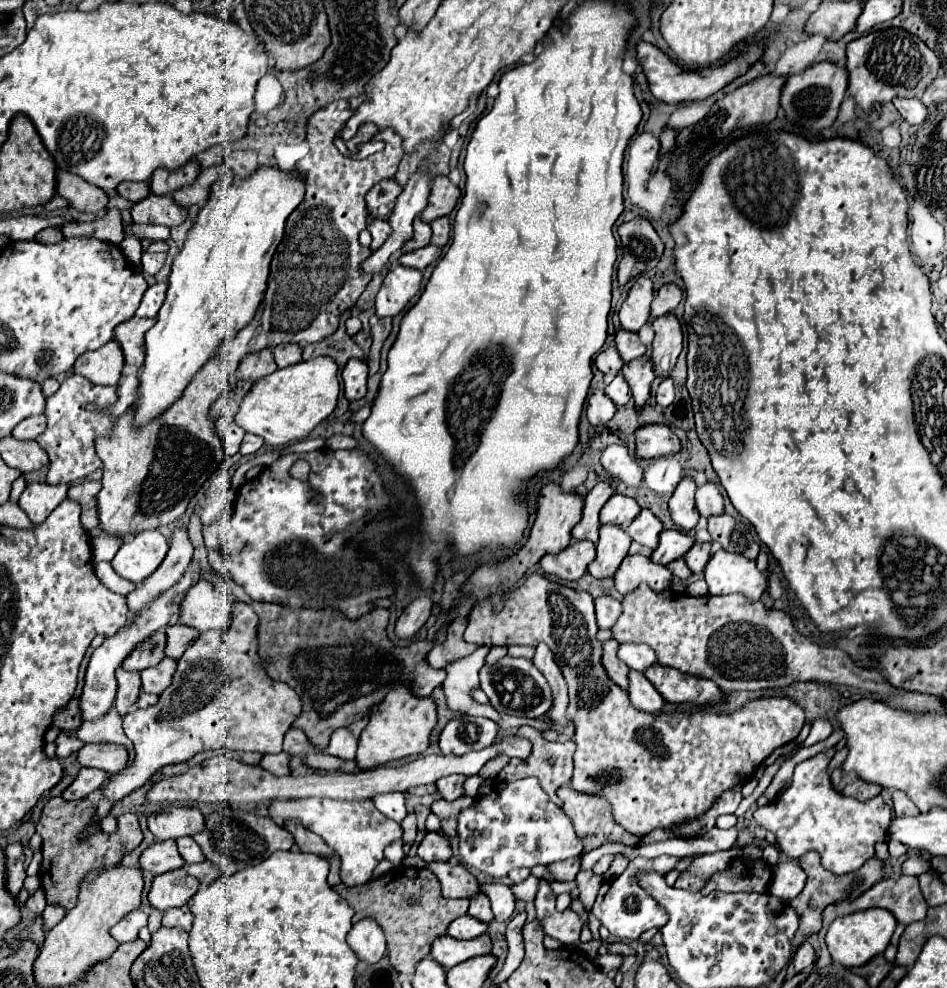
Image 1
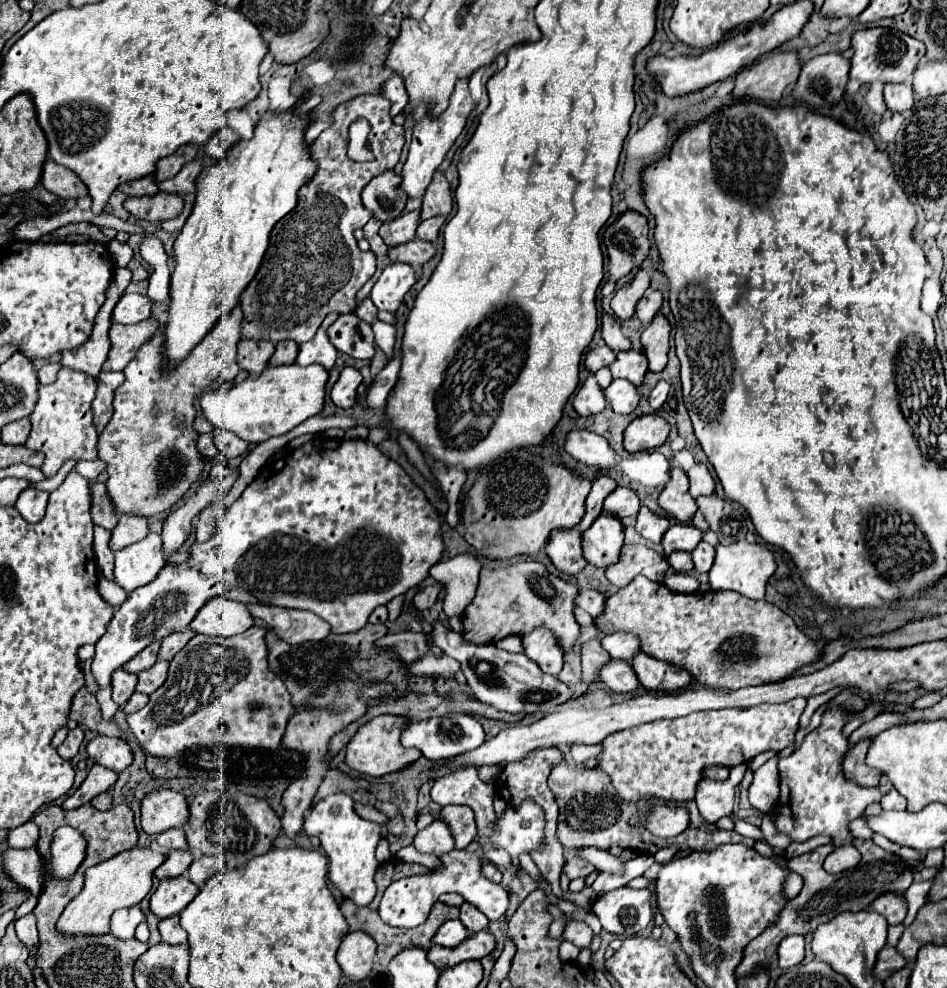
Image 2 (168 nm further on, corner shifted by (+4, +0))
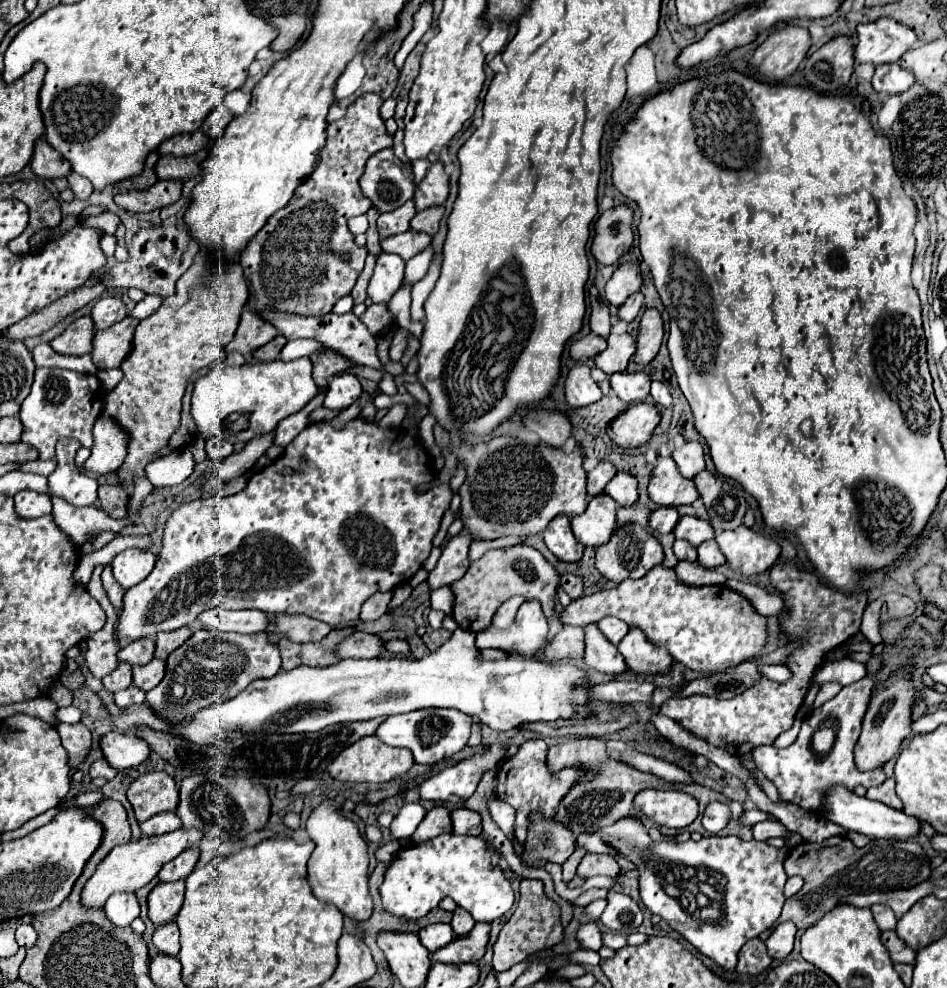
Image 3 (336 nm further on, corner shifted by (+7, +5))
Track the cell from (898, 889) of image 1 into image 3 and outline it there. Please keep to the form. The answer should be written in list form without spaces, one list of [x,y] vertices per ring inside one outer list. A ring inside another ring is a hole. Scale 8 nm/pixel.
[[[873,905],[871,911],[873,911],[873,917],[875,917],[875,921],[877,921],[881,931],[895,929],[897,919],[895,919],[895,915],[893,915],[893,911],[889,907],[885,907],[885,905]]]

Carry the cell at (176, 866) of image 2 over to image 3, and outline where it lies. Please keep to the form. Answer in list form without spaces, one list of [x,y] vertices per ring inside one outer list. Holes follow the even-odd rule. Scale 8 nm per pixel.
[[[189,847],[183,853],[179,853],[173,861],[169,861],[167,865],[163,865],[163,869],[159,871],[159,879],[161,881],[177,881],[177,879],[185,879],[197,865],[199,859],[199,849],[197,847]]]

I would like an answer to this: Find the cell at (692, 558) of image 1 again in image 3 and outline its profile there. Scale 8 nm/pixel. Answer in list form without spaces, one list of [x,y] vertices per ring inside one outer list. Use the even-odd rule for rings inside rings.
[[[713,539],[701,543],[701,545],[697,547],[697,553],[699,553],[697,563],[699,563],[701,567],[709,567],[709,569],[711,569],[711,567],[717,567],[717,565],[723,565],[723,563],[725,563],[723,553],[719,551],[719,547],[717,547],[717,543],[715,543]]]

